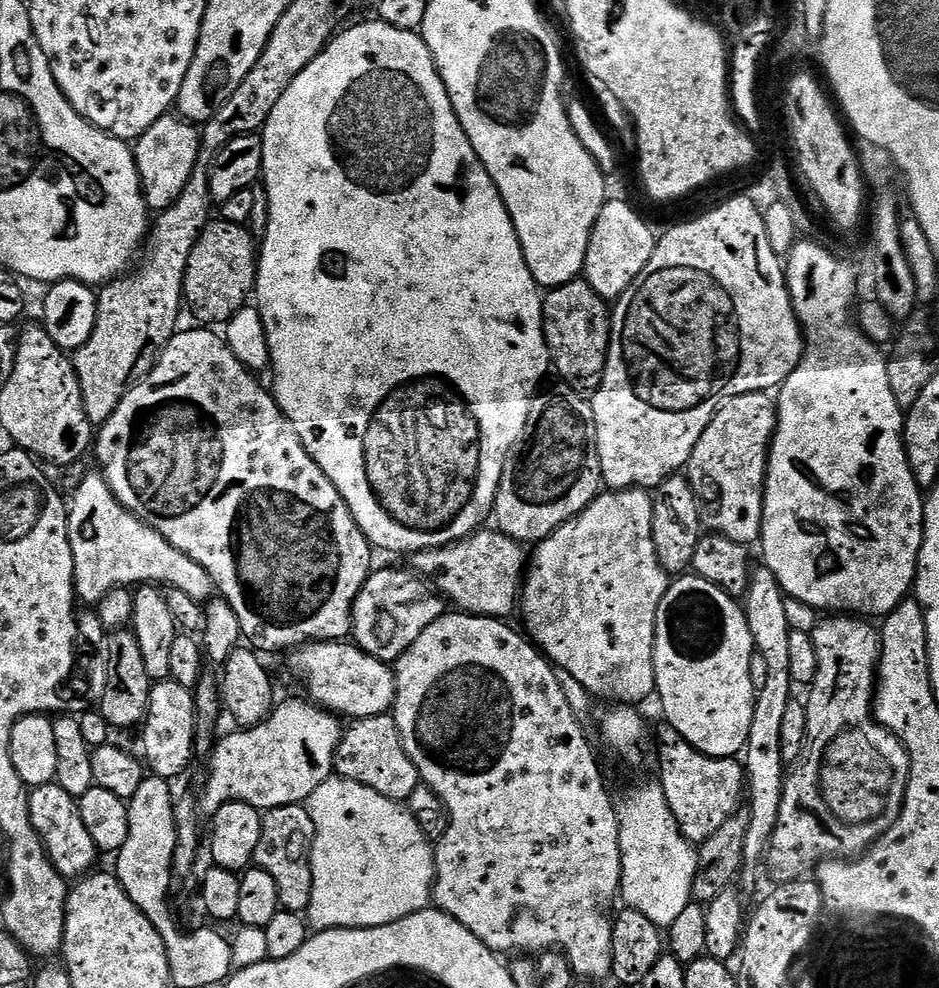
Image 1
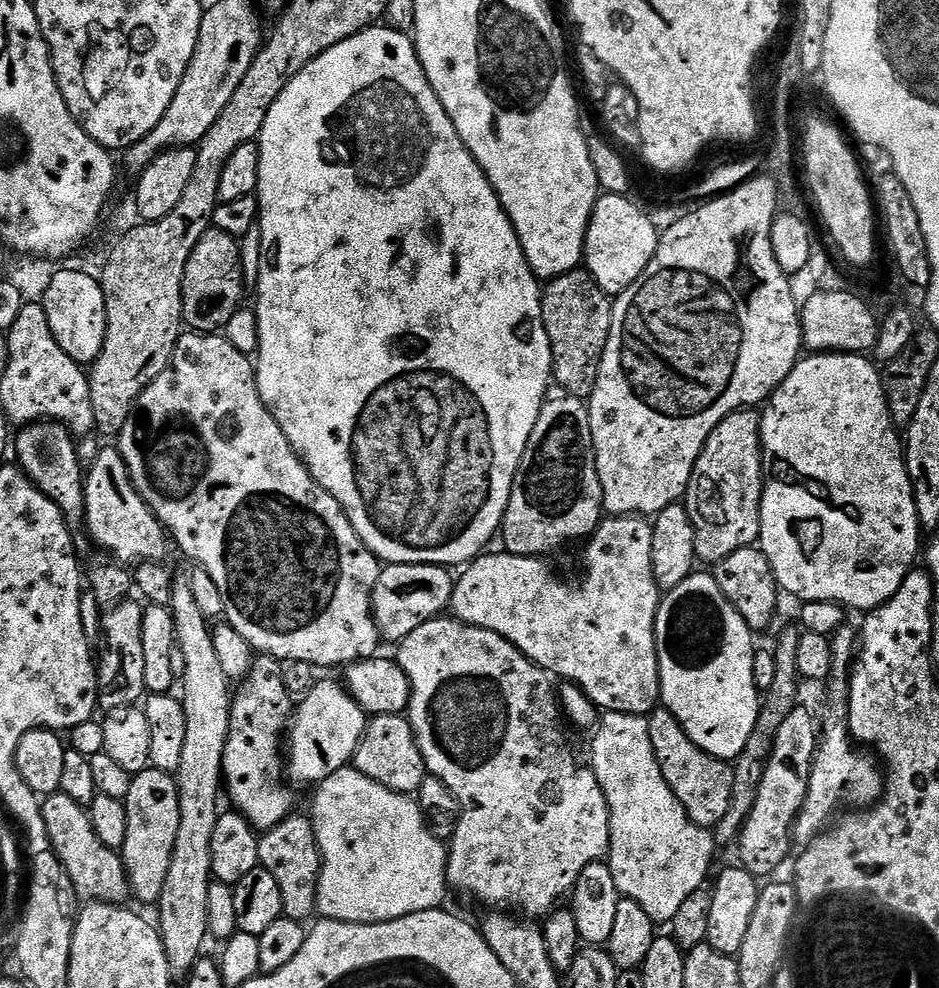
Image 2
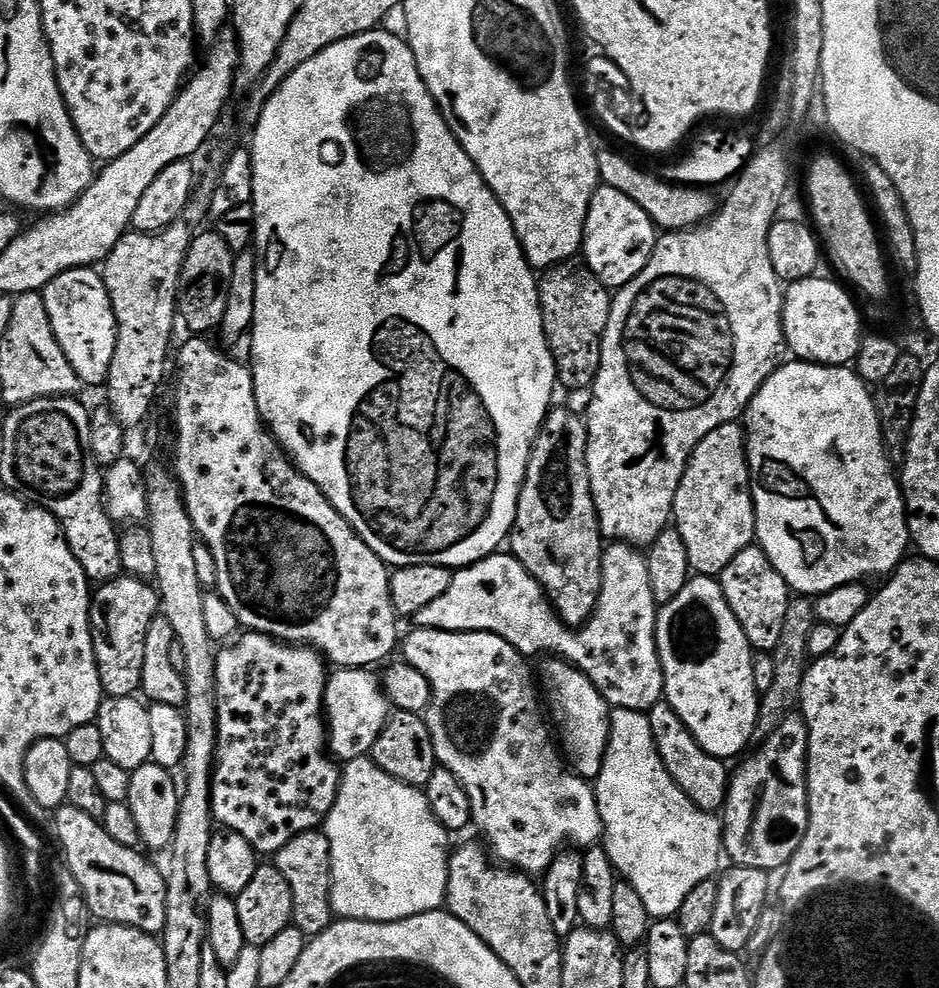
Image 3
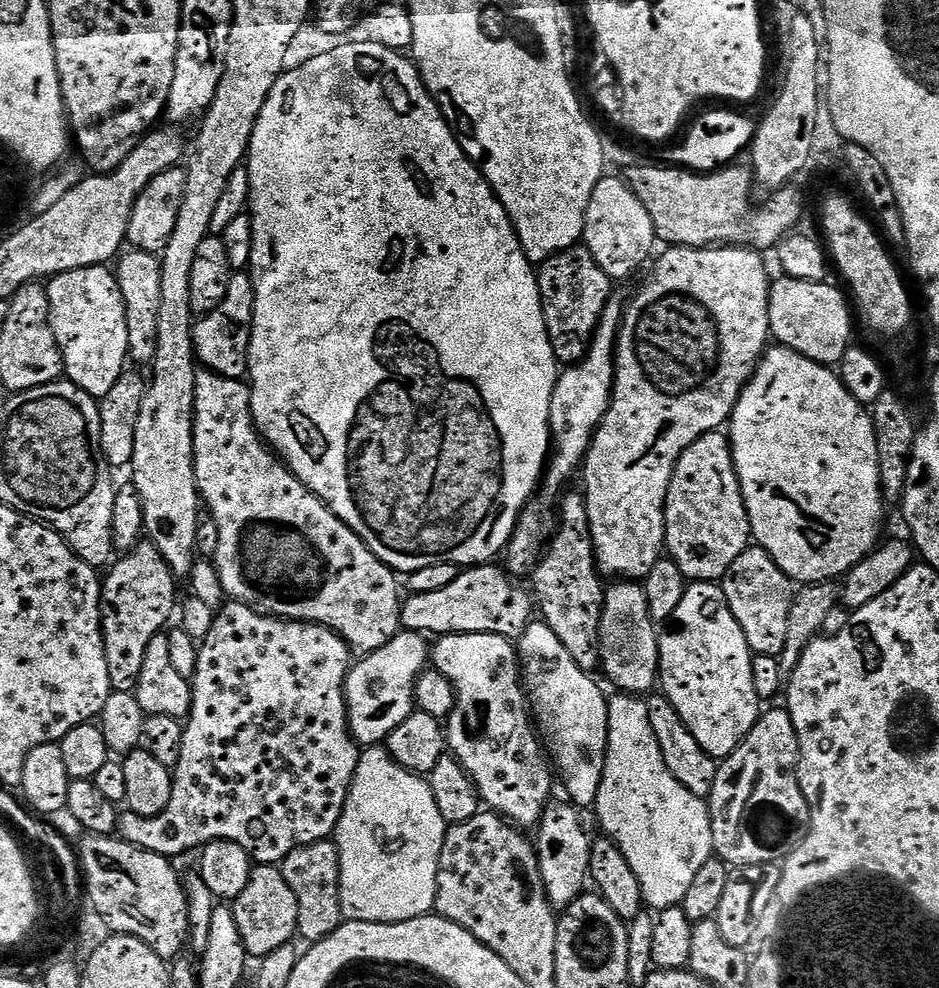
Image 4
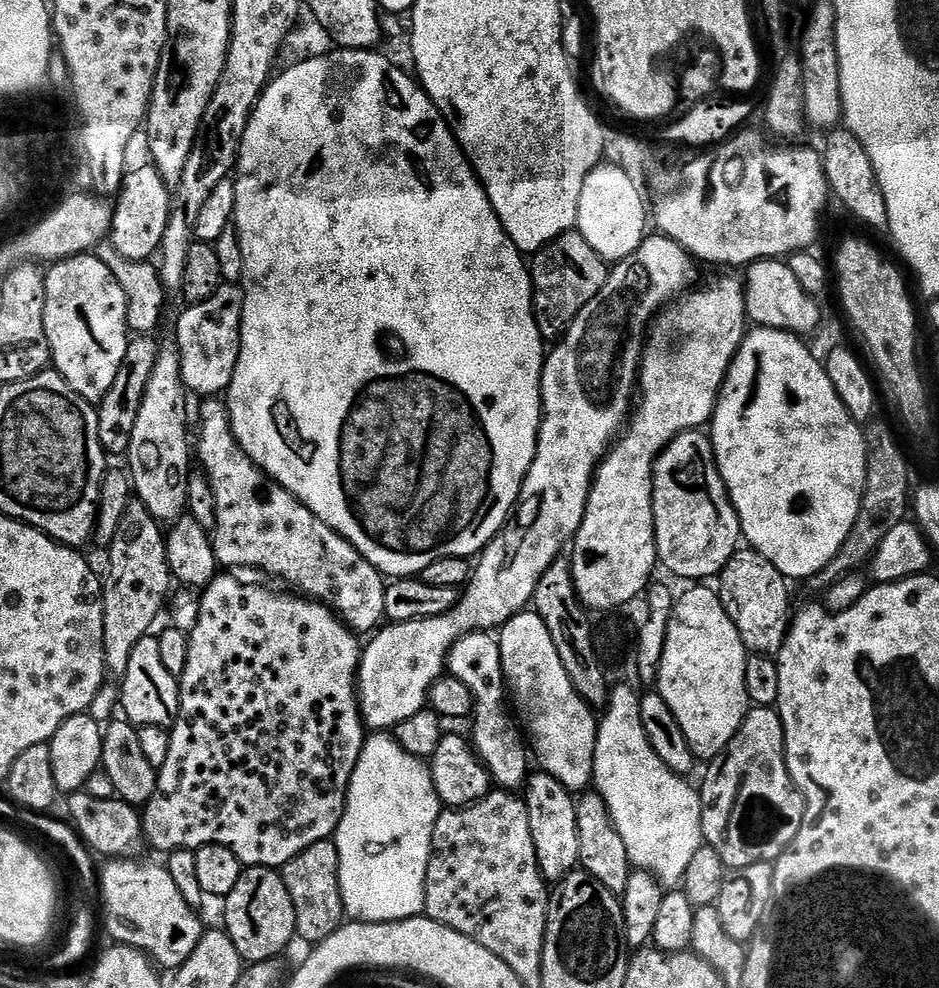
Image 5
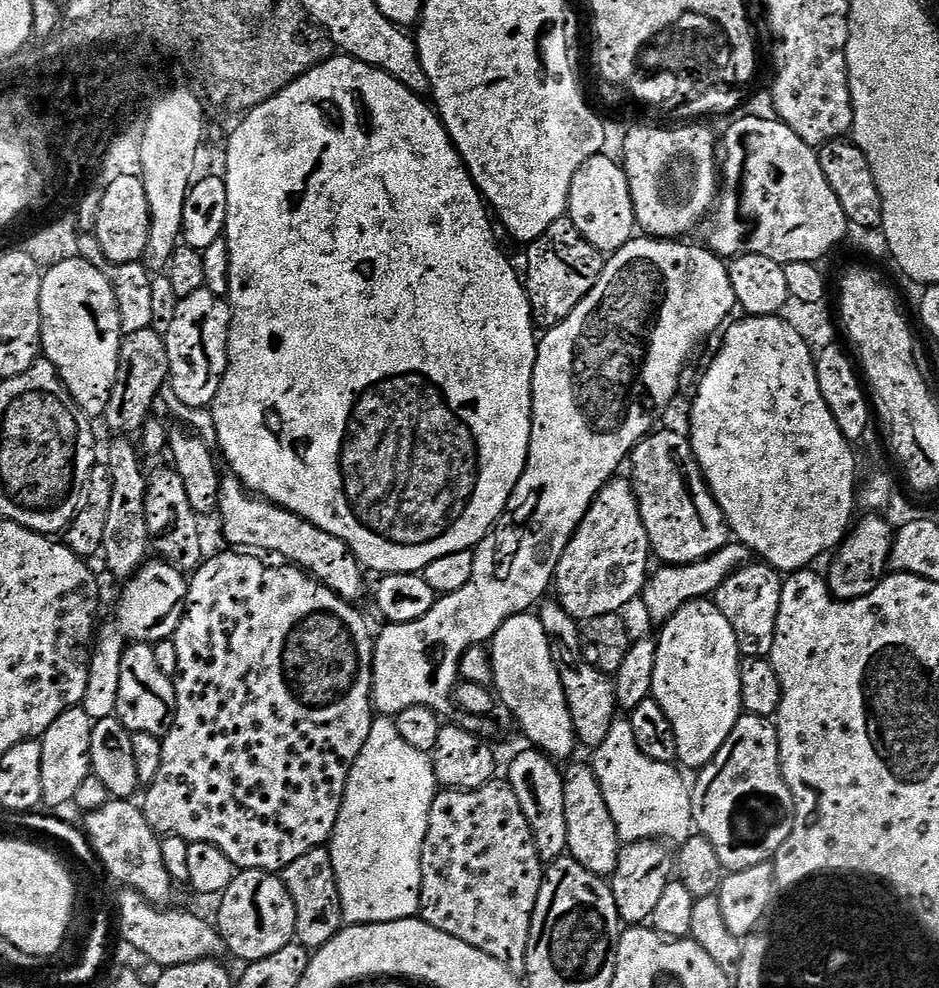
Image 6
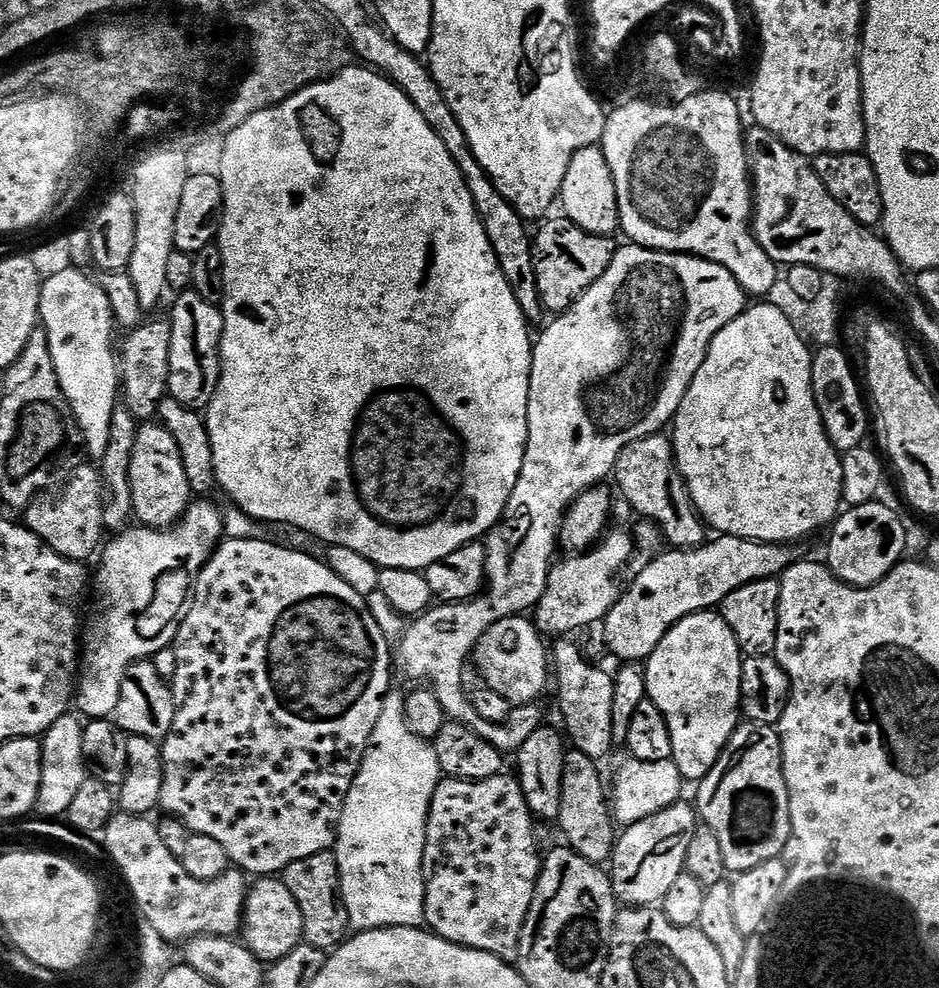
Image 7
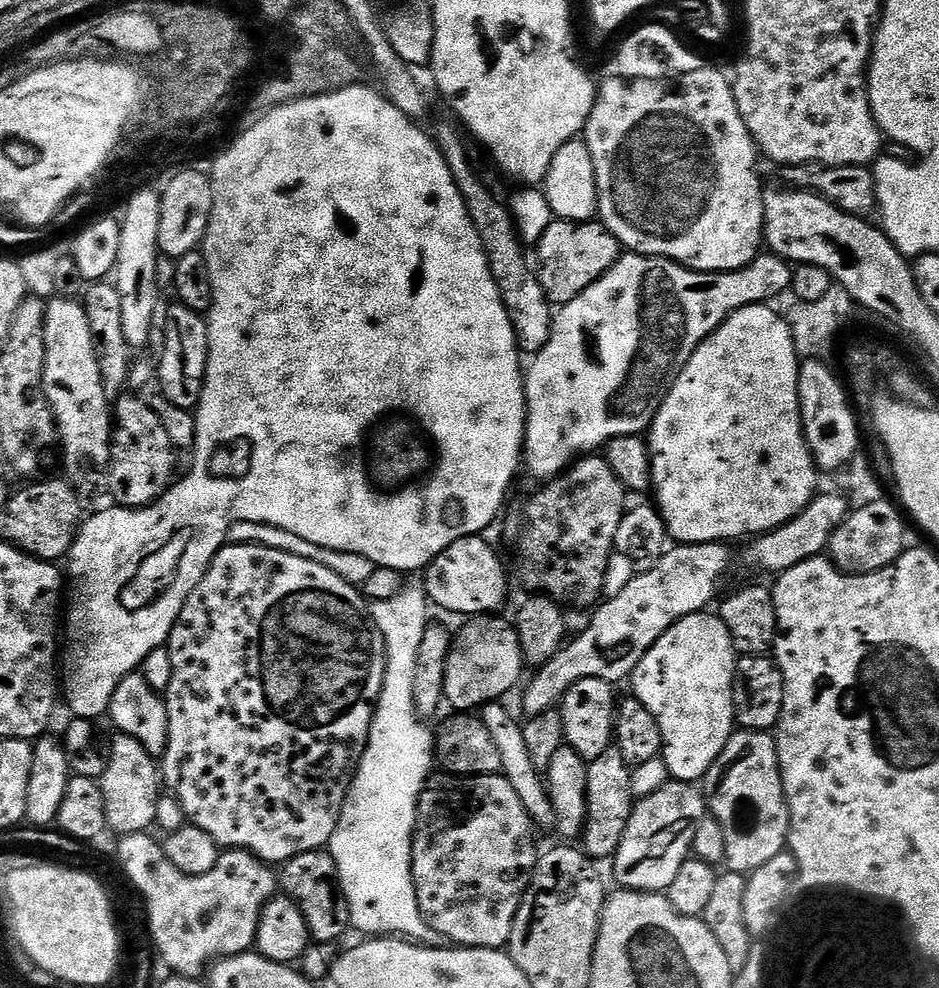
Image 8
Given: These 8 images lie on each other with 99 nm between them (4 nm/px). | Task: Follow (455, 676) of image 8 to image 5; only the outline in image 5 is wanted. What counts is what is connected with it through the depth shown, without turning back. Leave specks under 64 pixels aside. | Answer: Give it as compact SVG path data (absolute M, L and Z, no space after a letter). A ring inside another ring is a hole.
M534 610L510 617L499 629L498 639L506 692L518 720L520 715L519 723L535 763L537 760L537 765L569 792L583 793L593 783L597 713L574 690L550 630Z

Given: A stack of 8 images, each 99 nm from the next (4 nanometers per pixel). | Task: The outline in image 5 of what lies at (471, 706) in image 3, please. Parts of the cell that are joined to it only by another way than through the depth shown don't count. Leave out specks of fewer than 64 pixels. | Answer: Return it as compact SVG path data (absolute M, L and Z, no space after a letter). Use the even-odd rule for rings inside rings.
M474 631L468 636L461 637L448 652L446 668L451 675L457 676L467 686L472 695L470 744L475 755L501 789L519 789L530 772L530 767L528 768L530 752L526 747L525 737L514 723L509 705L506 703L499 639L491 631Z

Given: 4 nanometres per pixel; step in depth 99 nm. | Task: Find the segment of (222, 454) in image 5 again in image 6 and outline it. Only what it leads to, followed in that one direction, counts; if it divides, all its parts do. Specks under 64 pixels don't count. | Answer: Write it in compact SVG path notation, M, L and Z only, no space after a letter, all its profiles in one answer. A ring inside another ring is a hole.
M231 474L225 475L220 481L219 516L224 536L232 543L229 545L233 549L255 550L260 554L273 552L284 559L281 561L315 576L343 600L360 602L363 598L365 569L343 542L326 534L326 530L306 522L298 514L279 508L270 500L254 498L253 493L244 487L244 483Z

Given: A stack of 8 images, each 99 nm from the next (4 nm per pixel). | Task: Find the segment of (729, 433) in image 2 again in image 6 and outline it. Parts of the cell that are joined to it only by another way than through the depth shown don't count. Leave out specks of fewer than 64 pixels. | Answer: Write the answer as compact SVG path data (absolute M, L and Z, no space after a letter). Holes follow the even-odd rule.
M656 430L645 436L632 449L630 479L636 490L636 501L640 503L642 522L648 531L648 541L652 543L655 559L660 559L659 563L664 566L693 564L718 550L722 550L730 543L728 519L724 516L724 511L718 506L718 502L712 497L712 491L708 488L704 472L697 464L695 454L692 453L691 439L685 433L683 436L680 432L660 431Z

